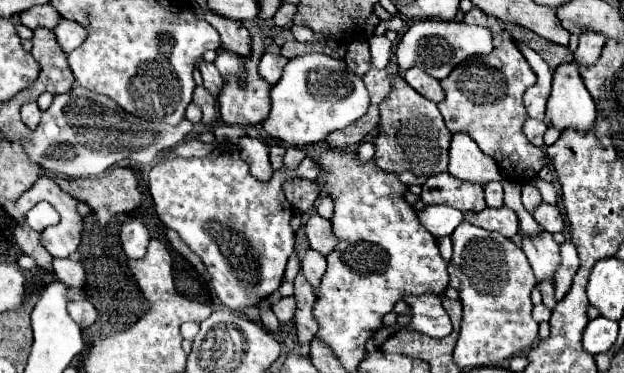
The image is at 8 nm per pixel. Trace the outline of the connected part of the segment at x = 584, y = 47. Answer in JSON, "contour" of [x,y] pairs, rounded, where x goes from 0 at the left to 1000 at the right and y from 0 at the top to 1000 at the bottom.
{"contour":[[[931,88],[928,99],[928,126],[921,137],[921,164],[934,169],[934,174],[950,174],[957,169],[957,153],[963,147],[963,131],[970,121],[970,99],[963,99],[963,88]]]}

